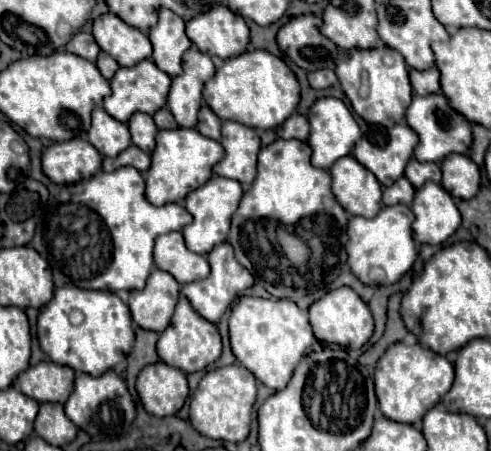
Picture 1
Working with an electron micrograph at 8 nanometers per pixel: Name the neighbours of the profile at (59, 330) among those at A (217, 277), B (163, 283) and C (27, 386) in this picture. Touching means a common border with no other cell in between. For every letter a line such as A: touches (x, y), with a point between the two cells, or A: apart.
A: apart
B: touches (130, 314)
C: touches (61, 365)

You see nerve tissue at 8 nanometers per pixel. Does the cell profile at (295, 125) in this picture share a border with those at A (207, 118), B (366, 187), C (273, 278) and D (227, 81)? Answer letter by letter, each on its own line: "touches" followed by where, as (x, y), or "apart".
A: apart
B: apart
C: touches (292, 139)
D: touches (285, 120)

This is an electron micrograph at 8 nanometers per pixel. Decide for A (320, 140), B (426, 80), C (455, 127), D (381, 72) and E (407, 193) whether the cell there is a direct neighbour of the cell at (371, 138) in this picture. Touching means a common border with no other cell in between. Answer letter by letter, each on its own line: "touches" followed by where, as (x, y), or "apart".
A: touches (357, 142)
B: apart
C: touches (416, 134)
D: touches (384, 125)
E: touches (393, 182)

